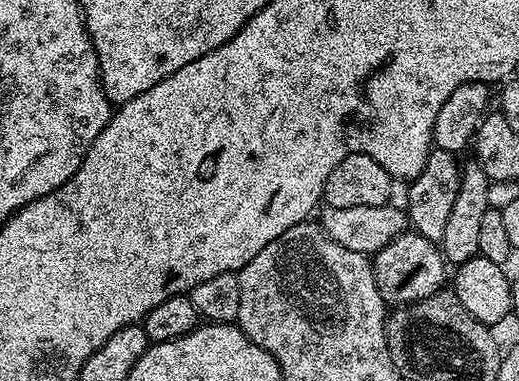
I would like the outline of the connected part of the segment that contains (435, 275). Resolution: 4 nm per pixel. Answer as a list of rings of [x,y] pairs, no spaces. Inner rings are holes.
[[[413,231],[401,233],[392,243],[388,243],[378,253],[373,254],[374,278],[380,295],[390,307],[409,307],[417,301],[428,299],[447,284],[447,262],[437,244]]]

